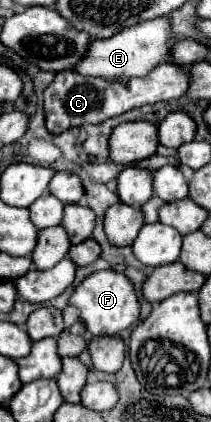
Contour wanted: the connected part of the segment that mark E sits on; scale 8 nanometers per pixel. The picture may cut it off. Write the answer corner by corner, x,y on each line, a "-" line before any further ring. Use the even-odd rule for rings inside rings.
157,18
141,22
133,28
125,28
117,36
107,40
93,40
89,42
89,52
85,52
85,60
77,64
77,72
87,76
101,76
105,80
129,80
133,76
147,76
157,64
169,60
169,18

